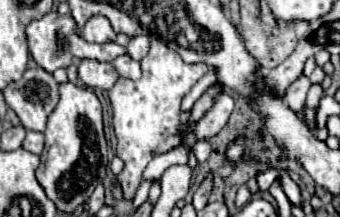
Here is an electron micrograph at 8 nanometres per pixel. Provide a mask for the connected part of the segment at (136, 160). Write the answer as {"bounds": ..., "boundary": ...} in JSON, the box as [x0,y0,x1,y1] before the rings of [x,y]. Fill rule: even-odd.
{"bounds":[108,39,234,201],"boundary":[[[152,39],[148,55],[142,59],[142,77],[138,81],[120,77],[116,85],[112,87],[112,91],[108,91],[112,111],[114,111],[114,133],[118,139],[116,155],[124,161],[124,171],[116,175],[116,181],[122,187],[124,199],[128,201],[134,199],[144,179],[142,177],[144,169],[154,159],[154,155],[162,155],[182,145],[188,133],[194,133],[196,139],[212,139],[228,123],[230,113],[234,109],[234,99],[230,95],[220,95],[220,99],[214,101],[212,109],[200,121],[192,125],[186,125],[180,121],[180,113],[182,113],[180,103],[184,95],[206,73],[208,73],[206,63],[188,65],[182,61],[182,57],[174,49],[166,47],[166,43],[162,43],[160,39]]]}

